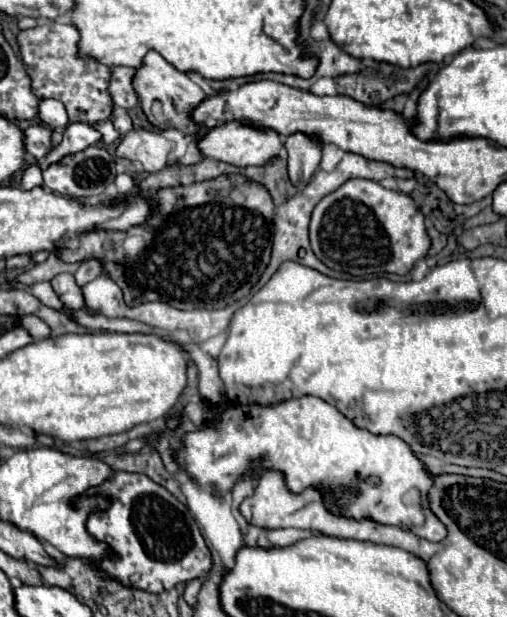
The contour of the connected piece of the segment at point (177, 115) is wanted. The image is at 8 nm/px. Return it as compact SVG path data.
M149 52L145 56L143 68L137 70L133 84L135 84L135 92L141 100L143 112L147 116L147 120L151 122L151 126L155 126L159 130L175 128L183 134L197 134L199 132L201 126L193 120L191 114L207 98L207 94L185 72L179 72L163 56L159 56L157 52Z

